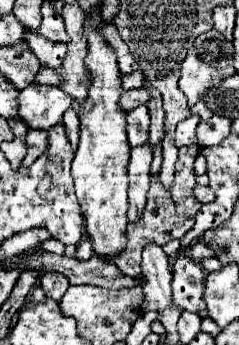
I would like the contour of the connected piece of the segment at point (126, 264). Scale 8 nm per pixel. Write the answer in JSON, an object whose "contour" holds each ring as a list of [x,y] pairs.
{"contour":[[[198,145],[180,147],[180,153],[178,153],[176,161],[176,179],[174,179],[174,187],[172,187],[170,193],[164,191],[164,187],[158,185],[158,181],[152,181],[150,191],[148,191],[148,201],[146,201],[144,215],[140,217],[140,221],[128,225],[128,229],[126,229],[126,239],[128,239],[126,247],[118,255],[110,257],[110,263],[114,263],[124,275],[140,277],[140,261],[142,261],[140,253],[142,253],[142,247],[146,243],[150,243],[150,239],[154,239],[154,243],[158,243],[158,245],[164,245],[164,243],[168,243],[172,239],[182,239],[192,229],[194,215],[202,205],[192,195],[192,189],[197,184],[194,173],[194,159],[196,159],[198,151],[200,151]]]}

